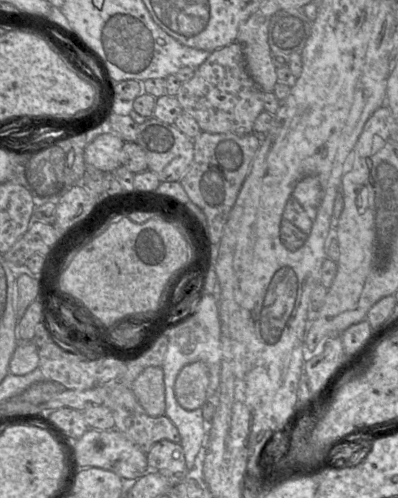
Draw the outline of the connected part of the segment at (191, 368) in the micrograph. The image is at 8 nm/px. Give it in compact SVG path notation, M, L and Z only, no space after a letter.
M196 361L183 367L176 378L174 393L182 408L201 408L210 398L209 370L205 363Z

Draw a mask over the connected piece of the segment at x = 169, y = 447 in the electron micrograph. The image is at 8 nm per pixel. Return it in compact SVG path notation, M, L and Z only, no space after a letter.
M161 440L146 453L150 471L168 470L174 474L186 473L184 451L180 443Z

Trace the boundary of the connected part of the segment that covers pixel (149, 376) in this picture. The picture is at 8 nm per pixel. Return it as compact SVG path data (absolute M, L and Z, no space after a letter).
M148 367L130 385L139 404L152 417L165 415L164 373L161 367Z

